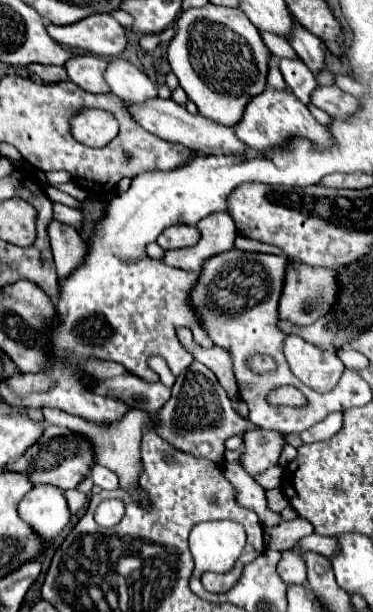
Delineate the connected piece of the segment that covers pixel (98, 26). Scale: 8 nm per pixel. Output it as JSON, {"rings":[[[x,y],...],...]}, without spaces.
{"rings":[[[88,16],[70,26],[48,24],[48,34],[62,46],[80,48],[98,56],[120,56],[126,50],[126,30],[110,16]]]}

